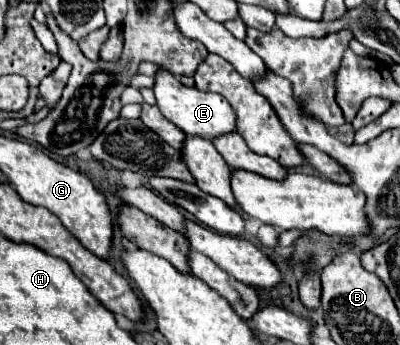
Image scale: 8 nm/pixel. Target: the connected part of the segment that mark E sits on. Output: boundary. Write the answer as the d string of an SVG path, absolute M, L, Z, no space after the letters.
M159 66L155 78L155 100L157 100L157 108L161 110L161 114L173 122L175 126L179 126L183 132L187 134L197 134L203 138L215 138L221 136L225 132L233 132L235 130L235 112L231 108L231 104L227 104L227 100L223 100L223 96L215 94L215 92L201 92L199 88L189 88L185 84L181 84L177 80L177 76L173 76L167 68Z

